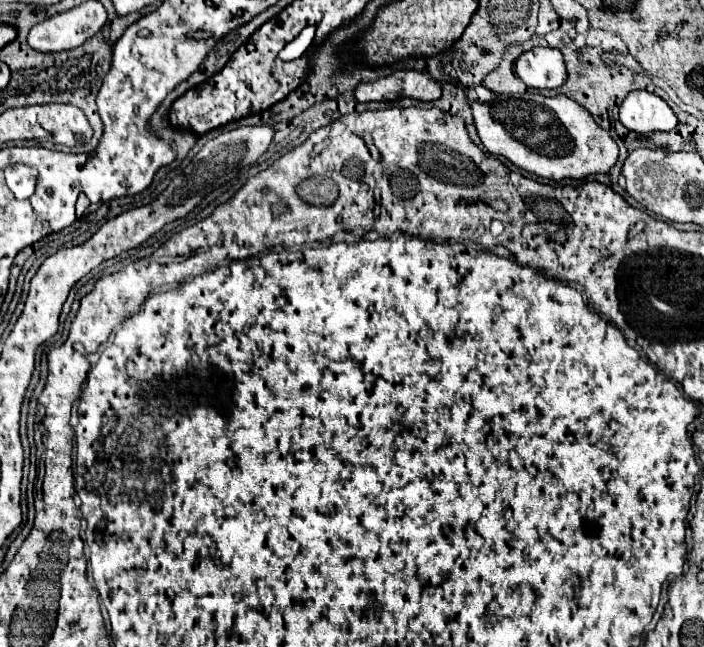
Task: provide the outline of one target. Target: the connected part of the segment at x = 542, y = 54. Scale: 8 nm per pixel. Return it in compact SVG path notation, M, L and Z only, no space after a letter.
M533 47L517 59L517 75L535 89L555 89L565 83L563 55L551 47Z

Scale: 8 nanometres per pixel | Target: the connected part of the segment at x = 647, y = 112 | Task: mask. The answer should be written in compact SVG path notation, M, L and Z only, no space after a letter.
M649 91L629 93L619 109L619 119L629 131L641 135L653 131L671 131L677 125L677 117L669 105Z

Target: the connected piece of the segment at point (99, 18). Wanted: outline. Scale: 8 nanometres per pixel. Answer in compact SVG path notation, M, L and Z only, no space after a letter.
M87 1L33 25L27 43L39 53L69 51L101 31L105 21L105 7L99 1Z

